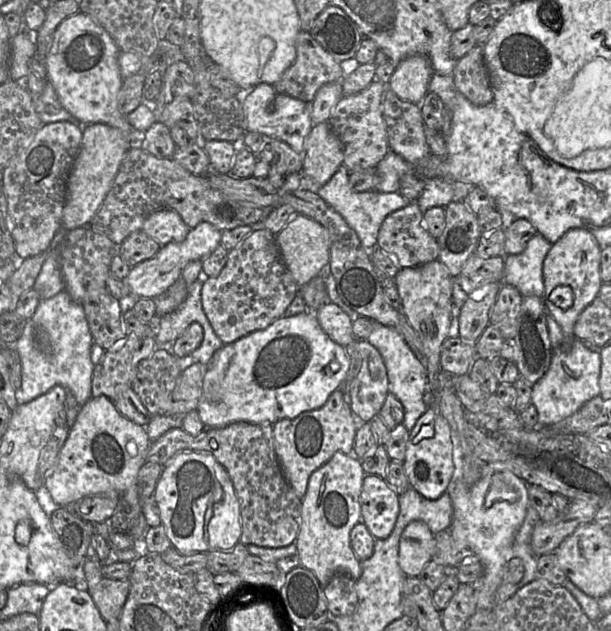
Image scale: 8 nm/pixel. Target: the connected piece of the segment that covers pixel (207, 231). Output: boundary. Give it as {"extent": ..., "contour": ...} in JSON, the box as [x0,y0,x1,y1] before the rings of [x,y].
{"extent":[122,222,221,299],"contour":[[[201,222],[195,228],[190,229],[184,241],[162,246],[154,257],[131,267],[129,274],[122,281],[127,284],[135,299],[155,299],[175,283],[190,262],[204,260],[211,254],[221,244],[221,238],[221,231],[210,223]]]}

